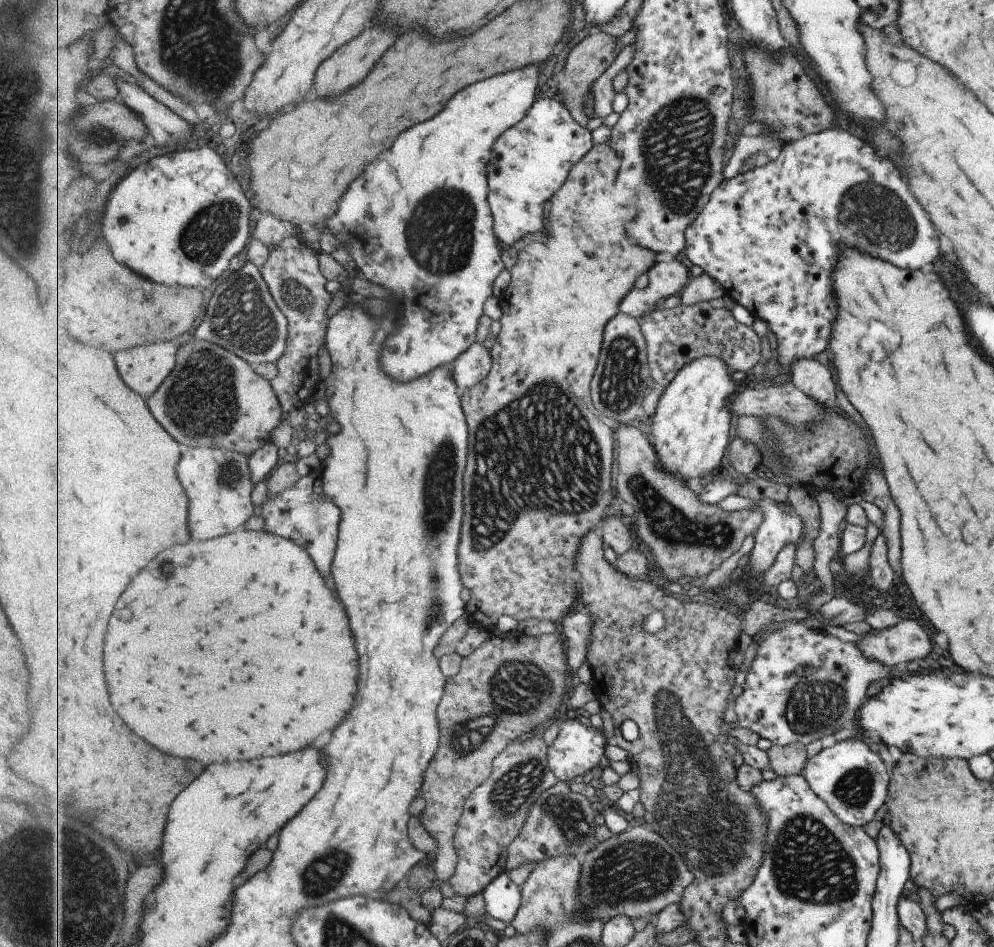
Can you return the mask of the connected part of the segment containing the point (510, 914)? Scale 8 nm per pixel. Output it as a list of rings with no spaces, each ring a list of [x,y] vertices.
[[[506,870],[482,892],[488,916],[512,923],[523,902],[522,887],[519,888]]]

